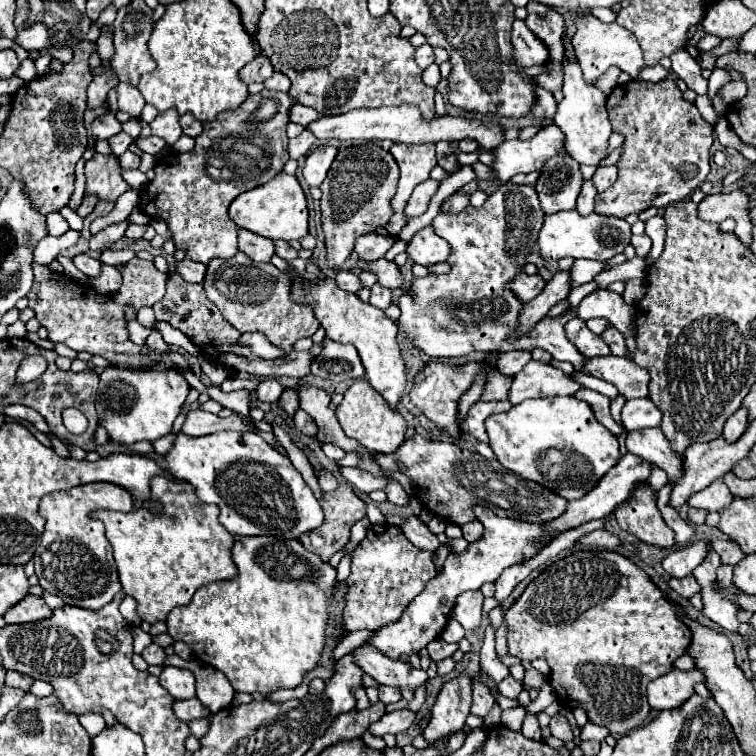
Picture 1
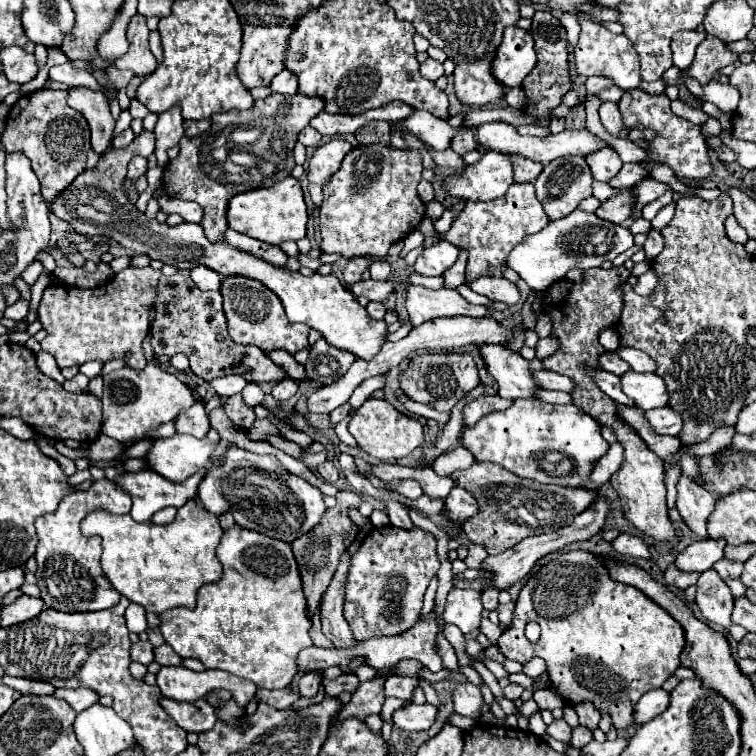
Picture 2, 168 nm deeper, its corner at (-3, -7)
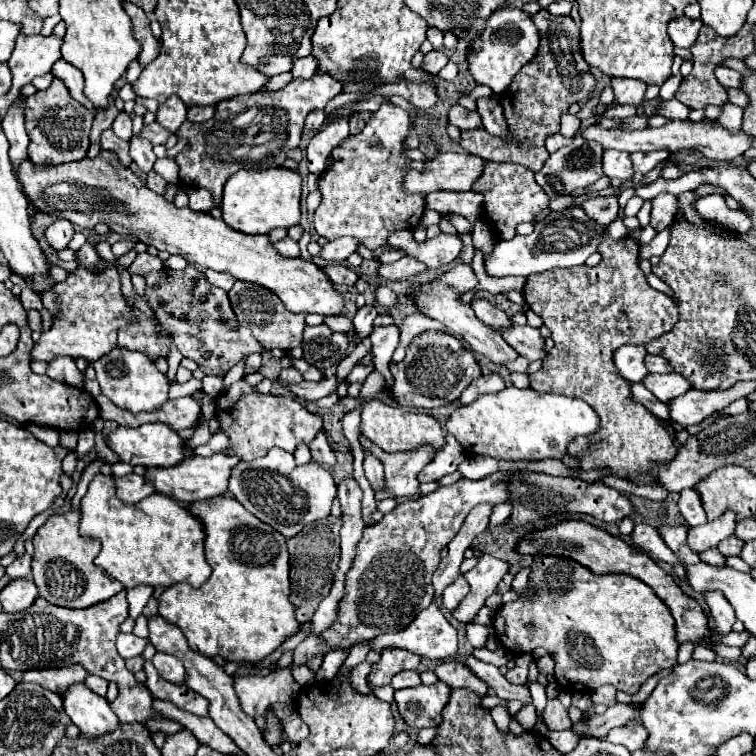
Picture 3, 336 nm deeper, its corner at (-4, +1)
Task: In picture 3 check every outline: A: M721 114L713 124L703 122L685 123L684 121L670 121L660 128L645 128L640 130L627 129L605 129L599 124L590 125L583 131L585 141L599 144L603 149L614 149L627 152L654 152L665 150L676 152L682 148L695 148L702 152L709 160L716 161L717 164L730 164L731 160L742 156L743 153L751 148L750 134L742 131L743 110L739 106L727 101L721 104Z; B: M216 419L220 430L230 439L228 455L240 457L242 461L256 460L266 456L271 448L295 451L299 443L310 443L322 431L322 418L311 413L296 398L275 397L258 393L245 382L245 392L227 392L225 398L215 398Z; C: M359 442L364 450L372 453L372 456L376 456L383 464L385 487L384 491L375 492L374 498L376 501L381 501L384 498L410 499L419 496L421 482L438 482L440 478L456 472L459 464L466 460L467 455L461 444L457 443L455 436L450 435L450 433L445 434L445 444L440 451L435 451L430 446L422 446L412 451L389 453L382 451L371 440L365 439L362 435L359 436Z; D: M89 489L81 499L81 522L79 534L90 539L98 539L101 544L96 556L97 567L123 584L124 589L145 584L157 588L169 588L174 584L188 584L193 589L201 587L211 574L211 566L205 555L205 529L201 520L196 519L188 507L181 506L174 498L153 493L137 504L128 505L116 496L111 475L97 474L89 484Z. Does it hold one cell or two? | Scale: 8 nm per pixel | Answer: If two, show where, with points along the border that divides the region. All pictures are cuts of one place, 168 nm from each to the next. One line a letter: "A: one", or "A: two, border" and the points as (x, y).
A: two, border (715, 122), (730, 131), (741, 131)
B: one
C: two, border (436, 451), (433, 458), (418, 472), (416, 478), (420, 482)
D: one

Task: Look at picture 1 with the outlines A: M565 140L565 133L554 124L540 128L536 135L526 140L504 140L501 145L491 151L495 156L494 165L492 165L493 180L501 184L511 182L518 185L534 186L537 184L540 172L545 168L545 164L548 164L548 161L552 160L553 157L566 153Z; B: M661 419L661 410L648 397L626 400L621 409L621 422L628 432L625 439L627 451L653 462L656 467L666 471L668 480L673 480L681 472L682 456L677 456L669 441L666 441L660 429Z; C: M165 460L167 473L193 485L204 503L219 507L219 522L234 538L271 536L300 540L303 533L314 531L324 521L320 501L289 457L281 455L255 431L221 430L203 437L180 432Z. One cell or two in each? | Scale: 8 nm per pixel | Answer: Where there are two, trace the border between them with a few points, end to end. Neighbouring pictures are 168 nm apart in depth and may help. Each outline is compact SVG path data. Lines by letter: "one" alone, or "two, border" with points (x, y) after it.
A: two, border (539, 172), (533, 170), (528, 173), (518, 173), (510, 181)
B: two, border (659, 427), (645, 426), (628, 432)
C: one

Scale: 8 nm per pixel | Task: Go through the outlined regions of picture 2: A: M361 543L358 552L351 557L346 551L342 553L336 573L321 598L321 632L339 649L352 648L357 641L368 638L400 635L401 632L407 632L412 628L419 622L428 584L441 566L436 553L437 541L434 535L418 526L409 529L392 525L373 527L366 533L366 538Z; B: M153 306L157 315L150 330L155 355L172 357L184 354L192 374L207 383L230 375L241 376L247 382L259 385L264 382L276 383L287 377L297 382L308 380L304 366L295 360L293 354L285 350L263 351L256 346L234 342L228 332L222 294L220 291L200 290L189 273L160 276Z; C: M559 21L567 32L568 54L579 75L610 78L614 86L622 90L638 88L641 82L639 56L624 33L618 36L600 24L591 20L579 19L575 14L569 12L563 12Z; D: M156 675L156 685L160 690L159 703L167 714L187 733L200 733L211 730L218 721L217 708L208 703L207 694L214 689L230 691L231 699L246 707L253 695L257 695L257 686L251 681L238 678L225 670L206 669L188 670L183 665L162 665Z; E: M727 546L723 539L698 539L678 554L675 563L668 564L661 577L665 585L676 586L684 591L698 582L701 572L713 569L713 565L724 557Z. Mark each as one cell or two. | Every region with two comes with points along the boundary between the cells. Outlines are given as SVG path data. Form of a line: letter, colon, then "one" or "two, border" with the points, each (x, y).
A: two, border (351, 557), (350, 567), (346, 576), (342, 612), (356, 641)
B: two, border (265, 351), (276, 364), (287, 376)
C: two, border (579, 19), (580, 34), (573, 48), (571, 59)
D: two, border (160, 695), (178, 701), (191, 701), (199, 697), (206, 697)
E: two, border (675, 563), (684, 571), (698, 571), (700, 573)

